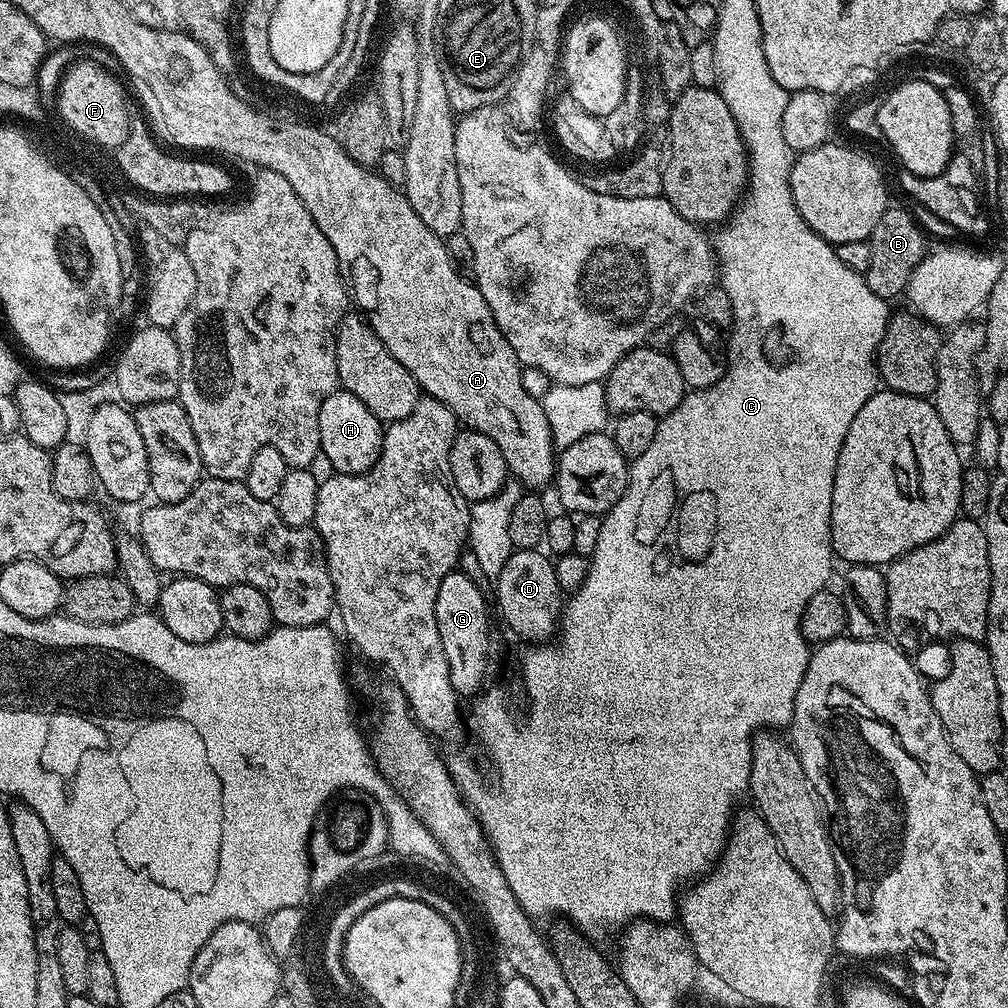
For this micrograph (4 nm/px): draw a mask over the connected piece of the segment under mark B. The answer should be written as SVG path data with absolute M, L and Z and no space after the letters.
M890 206L882 218L878 218L878 226L874 226L870 243L870 270L862 274L865 282L883 300L892 302L895 296L903 297L908 291L914 270L926 259L923 230L916 225L915 218L906 209Z

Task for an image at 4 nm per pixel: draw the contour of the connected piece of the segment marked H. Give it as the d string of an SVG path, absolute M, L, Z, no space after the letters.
M343 390L331 392L322 402L322 410L318 414L318 434L320 435L320 451L325 452L333 463L335 471L345 476L357 476L360 472L368 472L378 462L380 451L384 448L385 425L354 398L354 394Z

